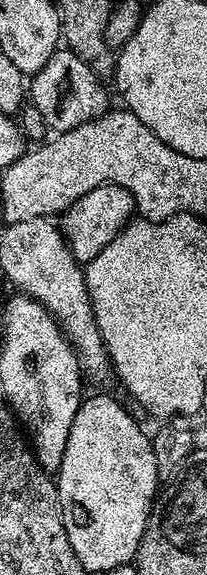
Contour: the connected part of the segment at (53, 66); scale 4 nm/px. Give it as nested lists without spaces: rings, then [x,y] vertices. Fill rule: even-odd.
[[[59,47],[48,63],[29,78],[28,101],[36,107],[36,111],[40,111],[40,115],[44,115],[47,130],[60,134],[107,112],[106,89],[102,85],[105,85],[103,78],[94,72],[88,61],[75,55],[69,47]]]

